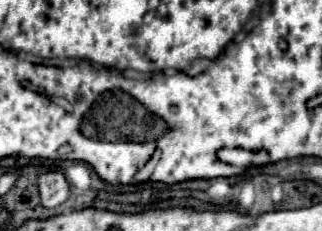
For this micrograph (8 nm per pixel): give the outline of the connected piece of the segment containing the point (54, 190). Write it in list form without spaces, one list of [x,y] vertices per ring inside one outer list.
[[[47,172],[39,176],[39,196],[43,208],[55,208],[69,198],[69,184],[61,172]]]

